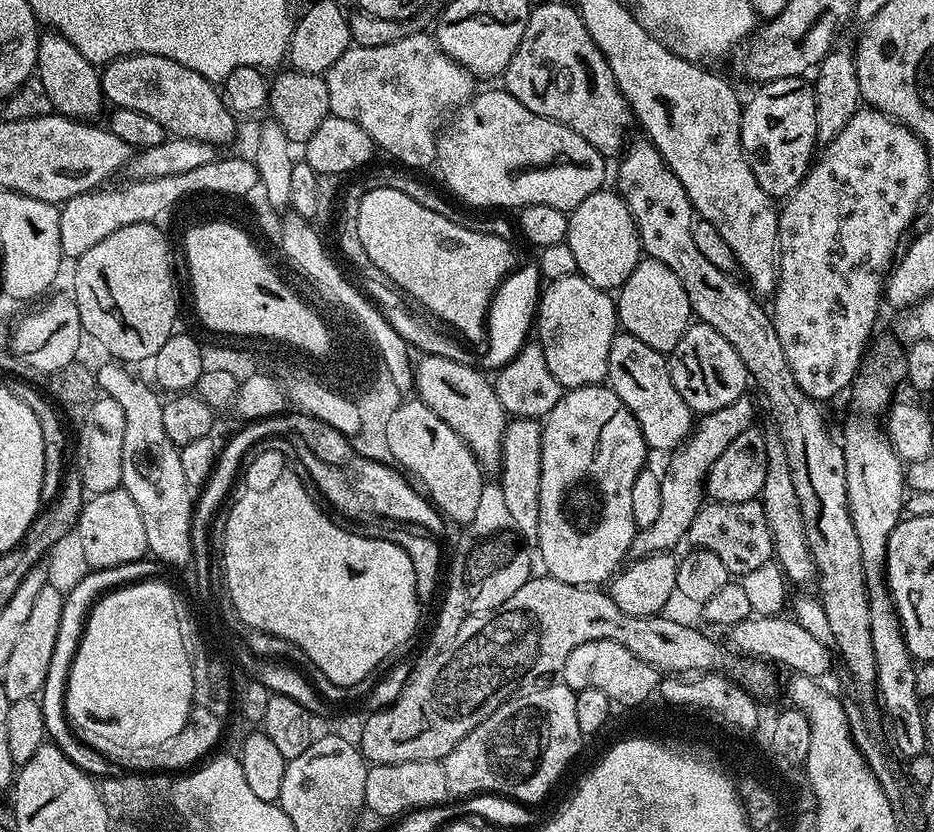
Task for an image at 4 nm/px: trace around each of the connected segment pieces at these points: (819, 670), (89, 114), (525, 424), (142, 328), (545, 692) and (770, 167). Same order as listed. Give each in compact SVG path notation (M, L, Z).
M784 614L747 616L742 622L728 628L726 635L728 635L729 645L732 643L736 648L745 648L748 651L745 653L756 658L763 658L773 665L774 663L785 664L786 667L793 668L793 673L801 676L820 678L820 675L831 666L832 658L834 660L833 653L826 646L822 646L821 642L818 642L807 630L802 630L802 626L798 626L795 618L789 618Z
M48 30L41 33L36 69L37 81L40 80L55 113L86 122L95 119L94 116L104 107L99 69L82 57L78 48L59 32Z
M515 417L511 419L504 428L503 434L503 458L498 474L498 483L504 494L507 509L511 513L513 520L513 529L519 531L521 536L530 544L537 545L539 540L537 522L538 522L538 490L541 488L541 436L543 429L541 423L537 420L522 419Z
M155 223L135 224L134 226L122 226L122 230L114 230L114 234L110 234L106 238L102 238L102 242L98 242L98 246L90 246L90 250L86 250L86 254L82 254L75 261L76 273L72 276L72 288L74 299L78 306L78 314L80 315L80 326L85 333L88 332L109 352L109 357L115 358L120 362L132 362L128 360L146 360L151 361L158 354L158 350L162 349L166 340L174 333L176 324L176 280L172 277L172 256L168 253L168 240L162 233L156 229Z
M563 682L547 684L505 700L490 718L478 722L478 726L444 757L446 782L455 795L457 792L460 798L469 798L493 793L523 805L536 806L555 786L556 779L579 754L582 737L574 710L576 692Z
M791 76L761 84L746 100L740 114L740 145L744 157L750 170L754 170L758 186L773 198L786 198L800 185L818 148L815 90L806 81L804 76Z

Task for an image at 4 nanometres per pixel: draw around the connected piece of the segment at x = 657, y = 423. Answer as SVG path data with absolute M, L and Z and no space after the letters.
M617 331L614 342L610 342L607 383L626 402L626 410L634 414L638 426L653 453L671 454L687 440L694 427L693 410L683 401L682 395L671 381L668 369L669 357L663 352L646 346L629 332Z

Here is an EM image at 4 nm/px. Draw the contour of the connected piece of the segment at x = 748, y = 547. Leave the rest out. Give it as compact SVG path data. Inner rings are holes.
M759 499L729 504L705 503L694 522L690 524L686 540L687 543L692 543L689 545L693 549L718 554L718 558L722 558L730 574L758 570L758 566L769 563L774 556L770 526L766 522L766 510Z

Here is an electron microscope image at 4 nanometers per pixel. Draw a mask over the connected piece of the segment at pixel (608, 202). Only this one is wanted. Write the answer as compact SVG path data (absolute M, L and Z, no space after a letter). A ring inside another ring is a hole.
M601 190L590 194L576 208L571 209L568 218L566 243L574 254L579 275L594 286L605 290L618 290L630 278L642 259L640 231L619 191Z

